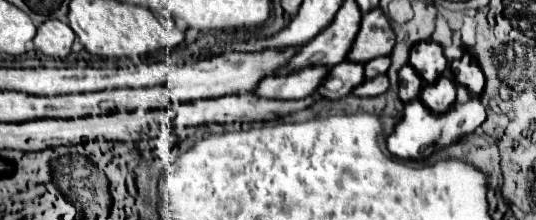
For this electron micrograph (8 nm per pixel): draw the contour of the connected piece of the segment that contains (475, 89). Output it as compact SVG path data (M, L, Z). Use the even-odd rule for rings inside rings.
M463 51L461 59L451 61L451 75L457 79L457 83L467 85L471 95L481 95L485 77L483 77L483 71L481 71L477 59L469 51Z

